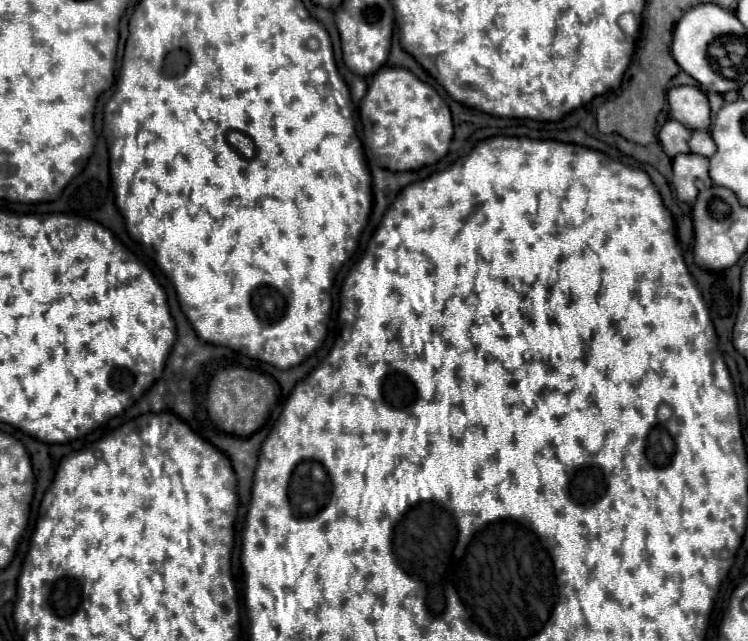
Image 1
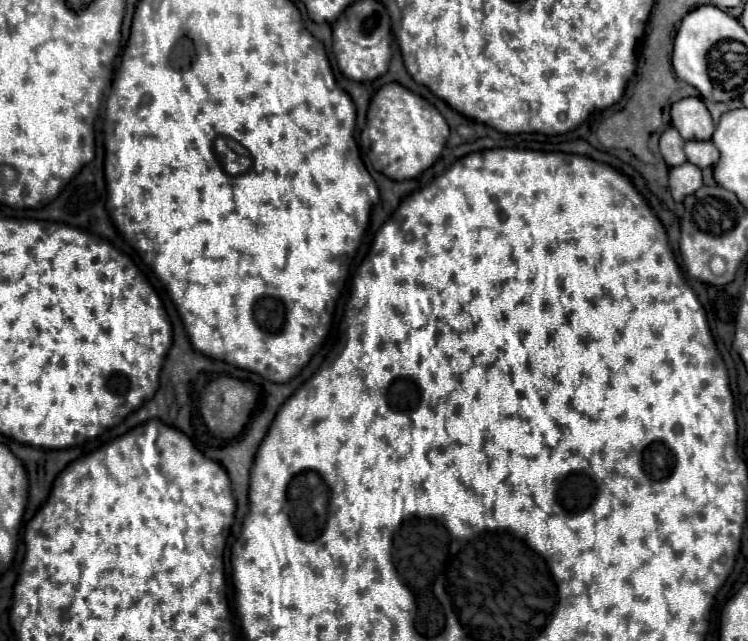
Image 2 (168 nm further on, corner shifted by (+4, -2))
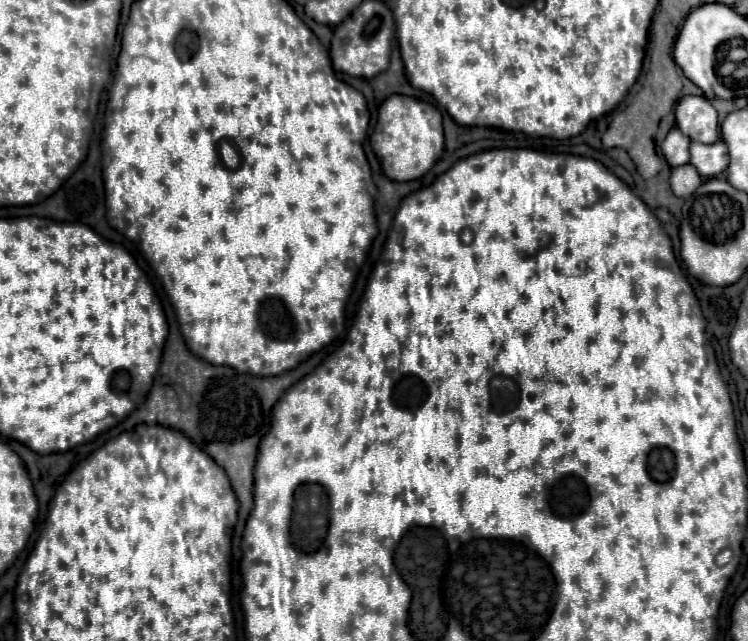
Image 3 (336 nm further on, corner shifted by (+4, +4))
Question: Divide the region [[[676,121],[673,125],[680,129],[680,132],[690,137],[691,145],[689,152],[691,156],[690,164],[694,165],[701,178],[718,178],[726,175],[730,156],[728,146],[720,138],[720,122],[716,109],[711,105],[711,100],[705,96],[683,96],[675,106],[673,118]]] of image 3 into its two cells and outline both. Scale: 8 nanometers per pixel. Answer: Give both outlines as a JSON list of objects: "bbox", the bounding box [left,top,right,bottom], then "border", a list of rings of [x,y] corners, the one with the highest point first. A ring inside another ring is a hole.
[{"bbox":[673,96,720,145],"border":[[[683,96],[675,106],[673,118],[675,117],[676,121],[673,122],[673,125],[677,126],[684,135],[690,137],[691,142],[710,145],[716,143],[720,138],[718,113],[711,105],[711,100],[708,100],[705,96]]]},{"bbox":[689,138,730,178],"border":[[[722,138],[710,145],[691,142],[689,152],[691,156],[689,163],[696,167],[701,178],[718,178],[719,175],[723,177],[726,175],[730,156],[728,146]]]}]

